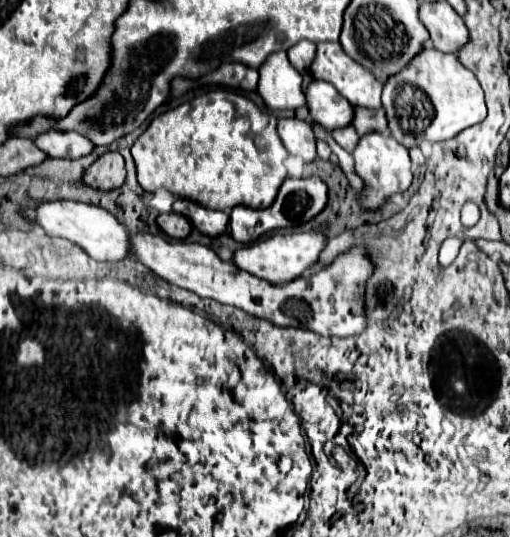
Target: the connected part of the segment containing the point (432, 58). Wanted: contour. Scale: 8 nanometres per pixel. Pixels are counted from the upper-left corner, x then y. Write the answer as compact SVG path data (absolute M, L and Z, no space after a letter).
M426 42L422 46L420 54L416 54L410 60L410 66L406 66L406 70L402 70L386 80L384 92L396 92L404 82L416 84L418 88L422 88L428 94L428 98L436 110L432 122L426 128L408 132L406 136L414 136L414 138L424 136L430 142L440 142L440 140L454 138L464 128L470 128L486 118L482 86L478 86L474 72L466 70L466 66L462 66L462 62L458 62L458 54L440 54L440 50L434 50L434 46L430 42Z

